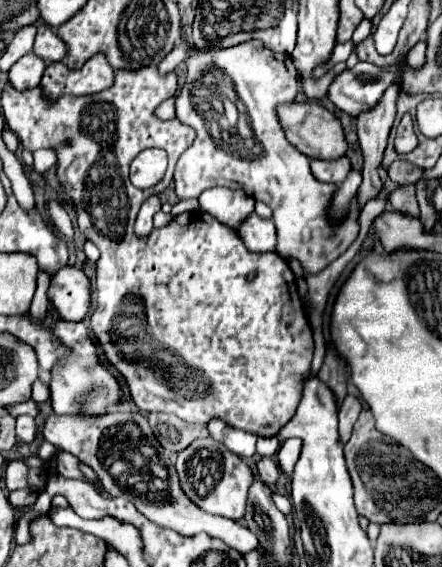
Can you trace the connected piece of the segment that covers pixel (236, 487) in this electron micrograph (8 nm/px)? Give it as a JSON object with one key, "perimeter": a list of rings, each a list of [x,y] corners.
{"perimeter":[[[213,437],[197,439],[177,455],[177,473],[183,491],[193,499],[195,505],[203,507],[211,515],[221,515],[227,519],[241,519],[245,511],[247,491],[253,479],[251,467],[235,453],[231,453],[223,443]]]}

